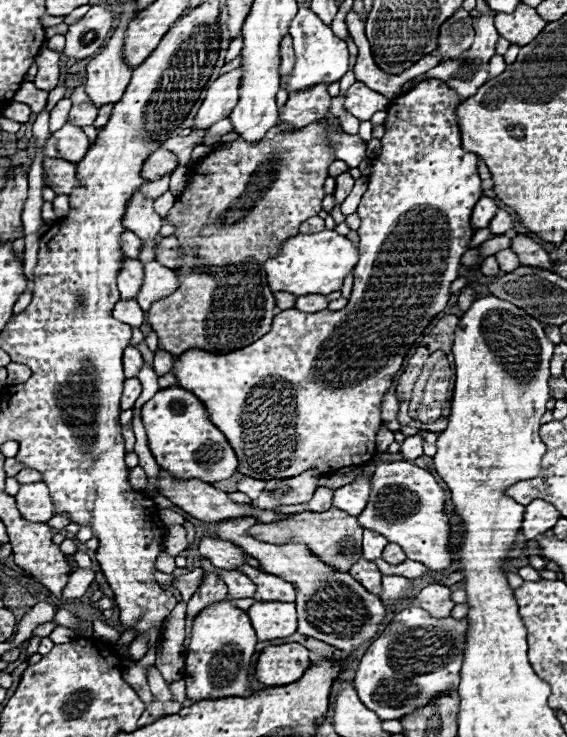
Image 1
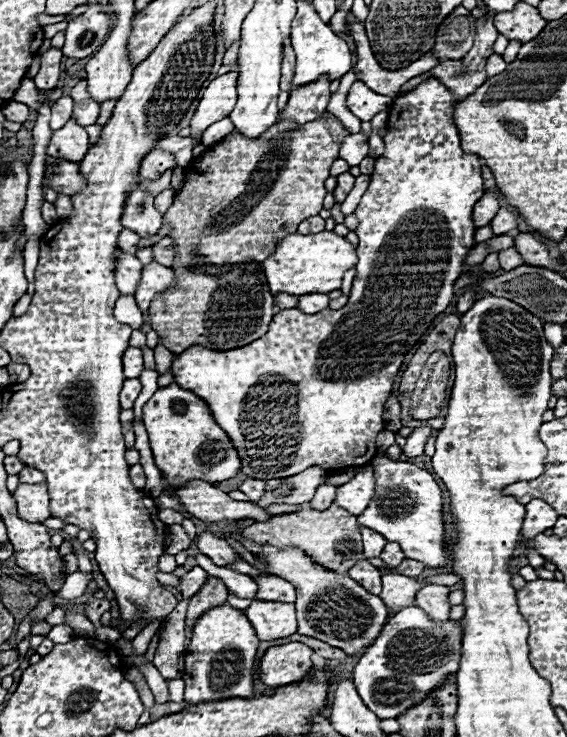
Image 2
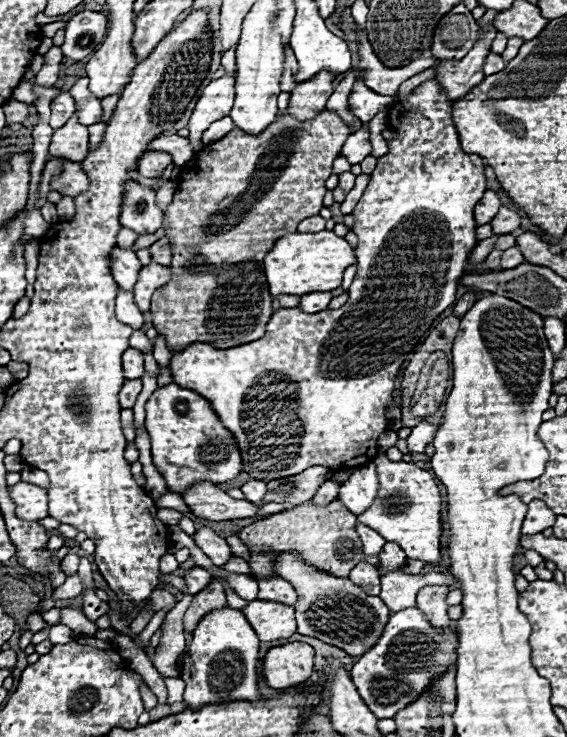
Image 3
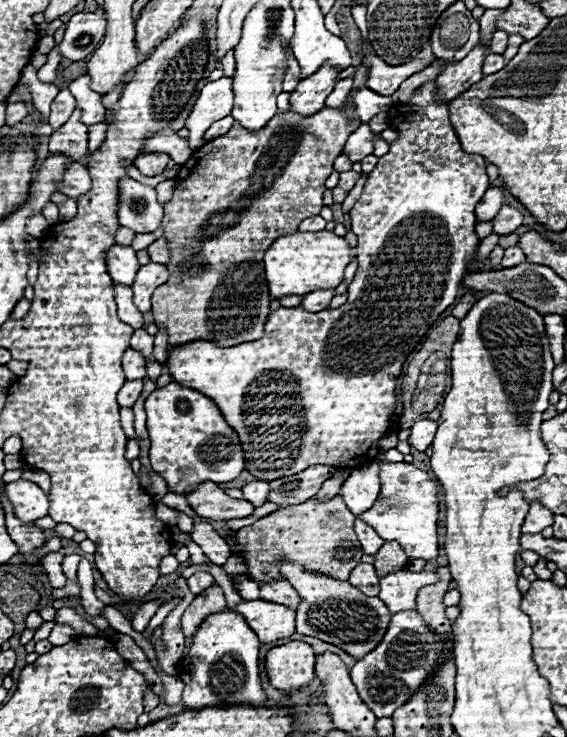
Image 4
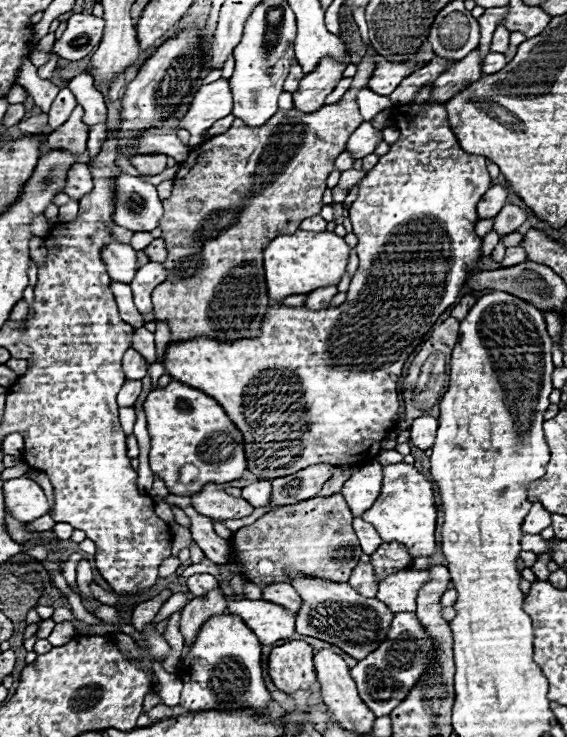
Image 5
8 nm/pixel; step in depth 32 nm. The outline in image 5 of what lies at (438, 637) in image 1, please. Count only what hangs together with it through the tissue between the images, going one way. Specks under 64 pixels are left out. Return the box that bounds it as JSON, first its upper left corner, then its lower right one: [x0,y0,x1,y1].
[350,612,436,718]

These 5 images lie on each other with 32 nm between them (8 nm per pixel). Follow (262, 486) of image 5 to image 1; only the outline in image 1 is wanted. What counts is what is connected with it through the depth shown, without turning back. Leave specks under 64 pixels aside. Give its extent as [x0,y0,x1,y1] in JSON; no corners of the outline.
[236,478,264,498]

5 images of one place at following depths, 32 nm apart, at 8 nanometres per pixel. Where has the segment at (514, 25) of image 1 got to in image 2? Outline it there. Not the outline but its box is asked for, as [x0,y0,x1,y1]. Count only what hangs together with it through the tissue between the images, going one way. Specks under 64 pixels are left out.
[494,2,548,44]

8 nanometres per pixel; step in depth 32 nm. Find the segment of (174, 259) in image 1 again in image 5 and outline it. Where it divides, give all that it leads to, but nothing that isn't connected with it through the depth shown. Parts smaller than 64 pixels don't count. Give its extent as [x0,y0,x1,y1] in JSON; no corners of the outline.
[144,238,168,262]

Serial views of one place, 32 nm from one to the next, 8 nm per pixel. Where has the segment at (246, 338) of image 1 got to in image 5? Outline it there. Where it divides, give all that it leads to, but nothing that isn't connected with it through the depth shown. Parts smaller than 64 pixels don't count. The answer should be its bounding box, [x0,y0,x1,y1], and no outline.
[152,48,376,342]

